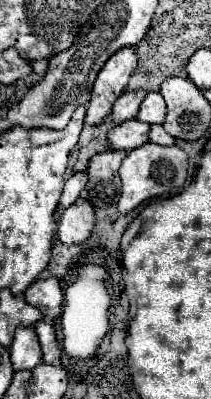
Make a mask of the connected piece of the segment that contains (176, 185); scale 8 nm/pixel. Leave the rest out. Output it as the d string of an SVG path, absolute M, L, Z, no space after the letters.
M144 143L142 147L128 151L120 167L122 195L118 201L118 211L128 213L146 199L178 191L186 183L186 169L188 169L188 155L178 145L162 147L156 143Z

